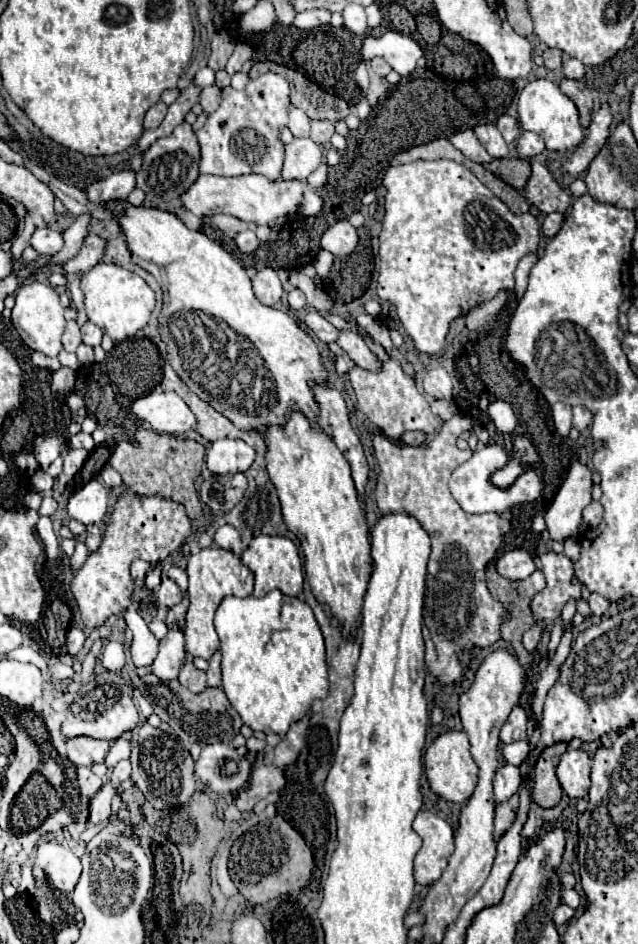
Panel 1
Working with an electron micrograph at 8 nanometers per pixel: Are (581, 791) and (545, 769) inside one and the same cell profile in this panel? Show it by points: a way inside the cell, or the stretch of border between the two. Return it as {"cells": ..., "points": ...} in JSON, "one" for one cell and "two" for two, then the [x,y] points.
{"cells":"two","points":[[564,793],[562,792],[561,784],[559,783],[556,774],[556,768],[558,762],[560,761],[561,755],[568,748]]}

